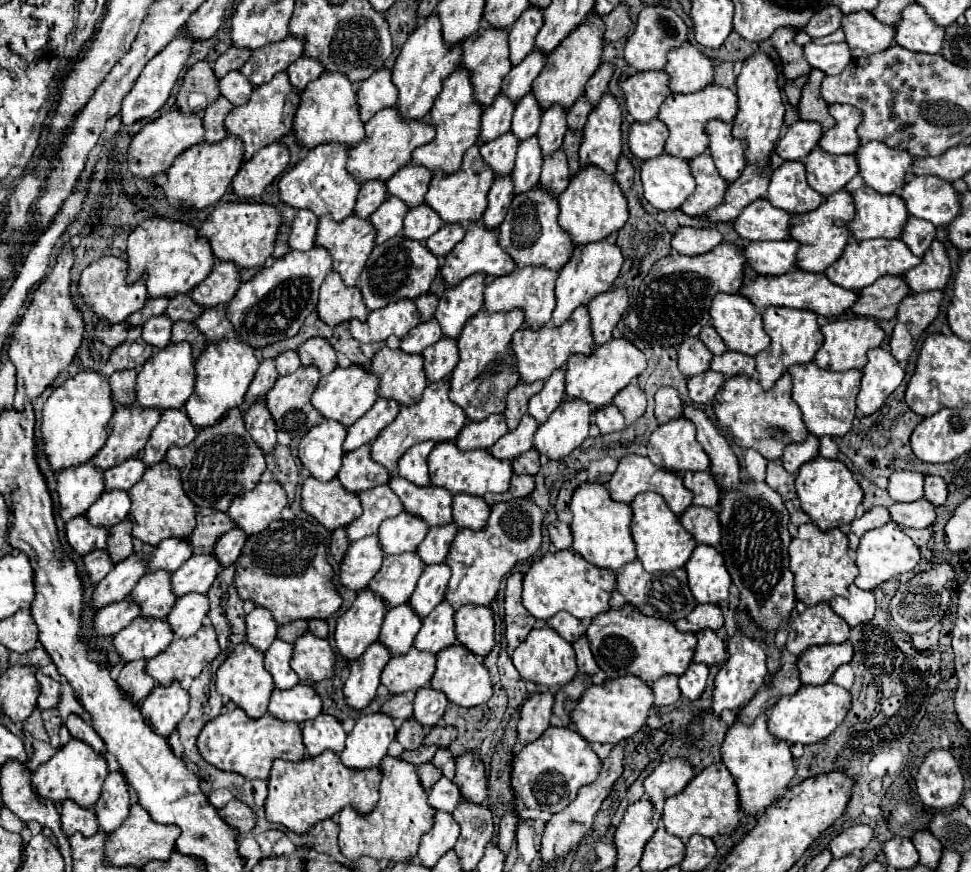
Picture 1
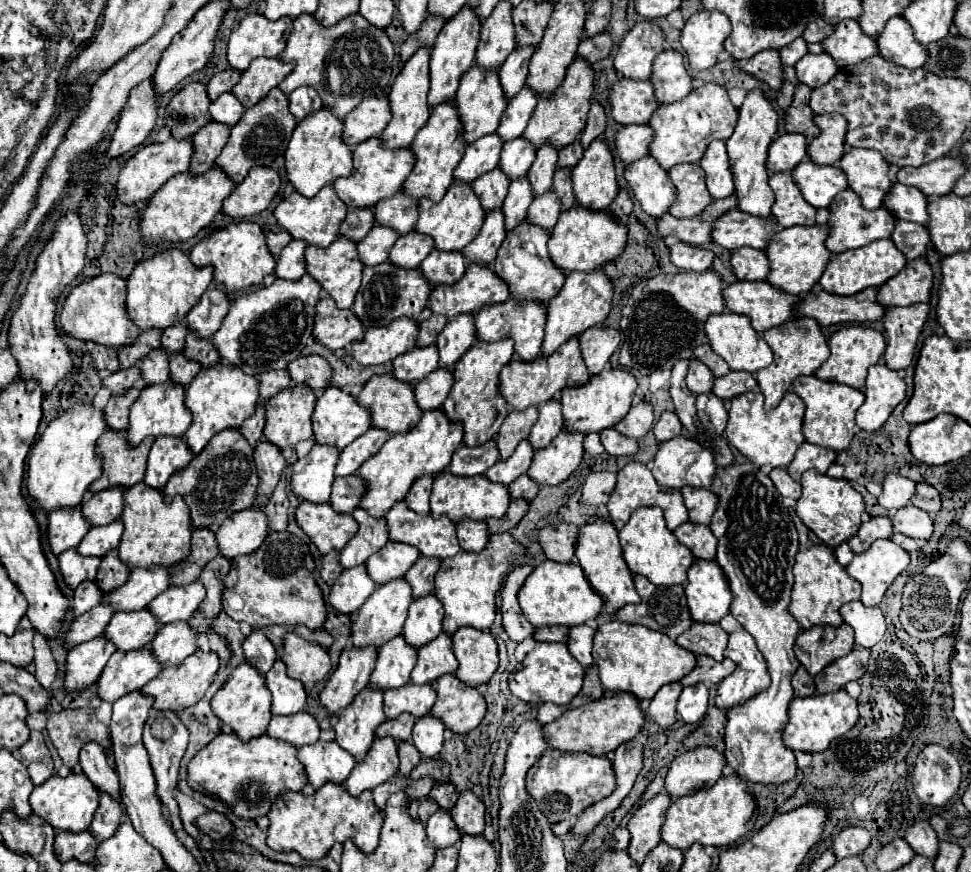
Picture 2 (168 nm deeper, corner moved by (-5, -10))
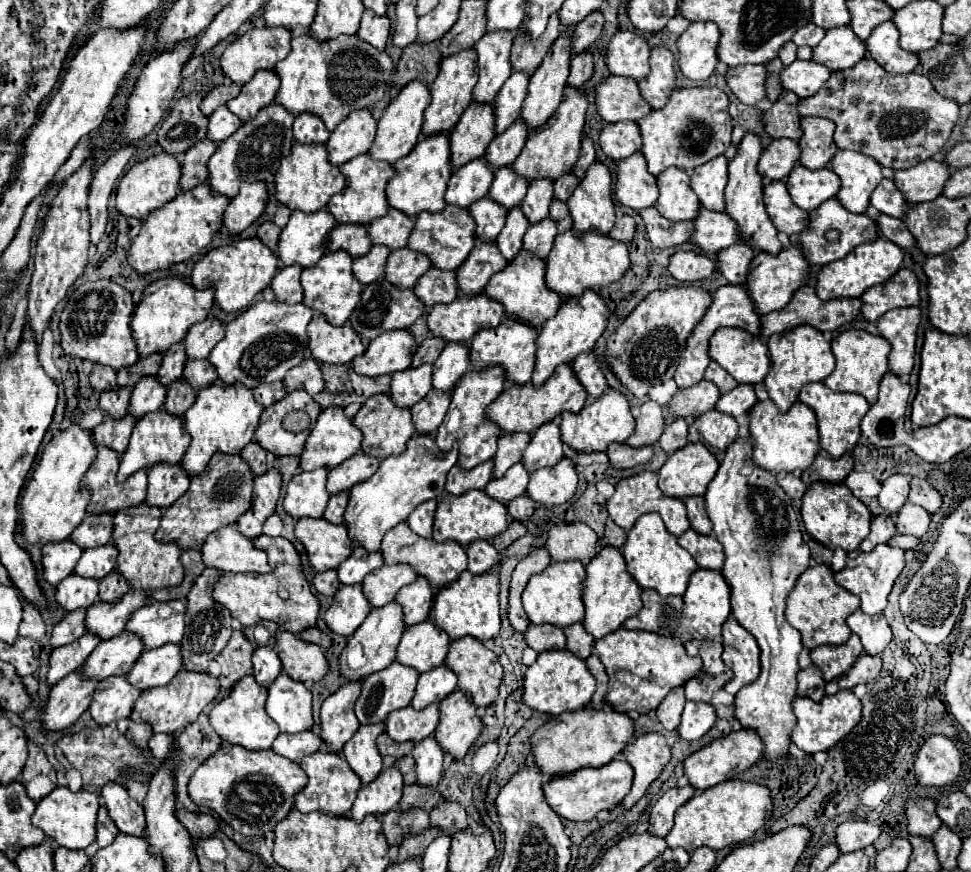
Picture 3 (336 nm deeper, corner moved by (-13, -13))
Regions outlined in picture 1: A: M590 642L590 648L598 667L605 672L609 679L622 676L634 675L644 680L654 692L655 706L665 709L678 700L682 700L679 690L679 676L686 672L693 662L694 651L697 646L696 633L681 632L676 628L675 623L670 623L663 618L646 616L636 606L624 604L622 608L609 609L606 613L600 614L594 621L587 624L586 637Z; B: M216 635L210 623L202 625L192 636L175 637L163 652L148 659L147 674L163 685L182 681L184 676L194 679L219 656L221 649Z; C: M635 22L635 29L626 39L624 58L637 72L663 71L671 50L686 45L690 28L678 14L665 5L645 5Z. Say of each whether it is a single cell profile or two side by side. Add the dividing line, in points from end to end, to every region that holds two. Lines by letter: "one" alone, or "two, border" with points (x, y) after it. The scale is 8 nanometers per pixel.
A: two, border (678, 677), (673, 673), (665, 674), (651, 685)
B: one
C: one

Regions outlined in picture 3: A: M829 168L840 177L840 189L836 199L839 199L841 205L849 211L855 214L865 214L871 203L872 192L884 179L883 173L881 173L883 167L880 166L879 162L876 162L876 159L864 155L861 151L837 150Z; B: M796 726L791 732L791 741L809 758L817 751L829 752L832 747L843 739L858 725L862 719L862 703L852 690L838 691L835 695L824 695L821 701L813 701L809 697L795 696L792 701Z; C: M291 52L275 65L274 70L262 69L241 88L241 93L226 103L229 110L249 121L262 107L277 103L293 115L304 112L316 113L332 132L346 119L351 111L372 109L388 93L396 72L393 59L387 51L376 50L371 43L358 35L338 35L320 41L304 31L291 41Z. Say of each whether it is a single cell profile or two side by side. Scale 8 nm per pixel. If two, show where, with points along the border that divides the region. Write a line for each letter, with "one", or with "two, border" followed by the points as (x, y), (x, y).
A: one
B: one
C: two, border (274, 69), (280, 82), (273, 99), (274, 101)

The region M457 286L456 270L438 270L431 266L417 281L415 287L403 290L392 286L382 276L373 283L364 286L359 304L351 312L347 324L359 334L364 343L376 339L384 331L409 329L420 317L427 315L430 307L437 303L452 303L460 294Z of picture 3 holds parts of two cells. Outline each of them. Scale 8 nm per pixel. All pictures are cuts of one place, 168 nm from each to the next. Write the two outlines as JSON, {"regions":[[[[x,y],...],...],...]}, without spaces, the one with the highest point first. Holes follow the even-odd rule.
{"regions":[[[[431,266],[412,289],[427,310],[437,303],[452,303],[460,294],[456,270],[438,270]]],[[[382,276],[373,283],[364,286],[359,304],[351,312],[347,324],[359,334],[364,343],[376,339],[384,331],[409,329],[420,317],[427,315],[427,308],[420,299],[416,298],[411,289],[403,290],[392,286],[387,278]]]]}

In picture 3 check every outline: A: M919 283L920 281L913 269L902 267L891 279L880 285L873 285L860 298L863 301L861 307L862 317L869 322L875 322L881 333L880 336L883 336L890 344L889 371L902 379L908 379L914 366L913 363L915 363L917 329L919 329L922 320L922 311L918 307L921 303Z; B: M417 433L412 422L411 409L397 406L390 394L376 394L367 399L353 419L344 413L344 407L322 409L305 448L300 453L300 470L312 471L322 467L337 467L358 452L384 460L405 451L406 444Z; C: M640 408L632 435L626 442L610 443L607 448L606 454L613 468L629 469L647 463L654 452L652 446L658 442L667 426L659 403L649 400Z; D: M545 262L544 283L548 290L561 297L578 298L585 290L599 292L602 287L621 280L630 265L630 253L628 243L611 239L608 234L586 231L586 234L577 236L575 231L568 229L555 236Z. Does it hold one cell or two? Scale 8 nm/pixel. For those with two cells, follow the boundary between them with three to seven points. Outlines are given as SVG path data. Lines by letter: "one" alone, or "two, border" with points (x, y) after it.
A: two, border (917, 306), (890, 308), (875, 322)
B: two, border (352, 420), (362, 433), (361, 451)
C: two, border (625, 443), (631, 447), (651, 446)
D: one

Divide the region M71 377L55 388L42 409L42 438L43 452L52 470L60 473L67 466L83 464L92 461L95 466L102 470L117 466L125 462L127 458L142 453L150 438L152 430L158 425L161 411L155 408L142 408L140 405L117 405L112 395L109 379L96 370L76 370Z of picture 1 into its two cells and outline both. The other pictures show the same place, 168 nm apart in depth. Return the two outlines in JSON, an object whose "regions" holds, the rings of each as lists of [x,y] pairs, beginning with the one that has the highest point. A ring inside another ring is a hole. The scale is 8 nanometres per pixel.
{"regions":[[[[76,370],[71,377],[55,388],[50,394],[48,400],[43,404],[42,409],[42,438],[43,438],[43,452],[52,470],[60,473],[60,470],[67,466],[75,466],[76,464],[83,464],[83,462],[91,461],[91,458],[100,451],[102,445],[105,444],[106,439],[111,433],[111,421],[115,412],[115,400],[112,395],[109,379],[96,370]]],[[[115,405],[111,433],[91,461],[102,470],[117,466],[127,458],[142,453],[152,430],[158,425],[161,411],[140,405]]]]}

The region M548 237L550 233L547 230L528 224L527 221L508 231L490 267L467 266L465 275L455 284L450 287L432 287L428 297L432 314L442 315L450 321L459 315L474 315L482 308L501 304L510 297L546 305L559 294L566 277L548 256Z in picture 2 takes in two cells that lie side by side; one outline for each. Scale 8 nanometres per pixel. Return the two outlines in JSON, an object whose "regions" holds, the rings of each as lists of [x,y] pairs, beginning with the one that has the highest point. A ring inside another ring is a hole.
{"regions":[[[[527,221],[506,233],[491,267],[496,276],[507,284],[509,296],[514,300],[535,301],[546,305],[561,291],[566,274],[556,268],[548,256],[548,237],[550,233],[547,233],[547,230],[528,224]]],[[[467,266],[465,275],[455,282],[455,284],[452,284],[450,287],[432,287],[430,296],[428,297],[428,307],[431,309],[433,315],[442,315],[444,319],[450,321],[451,319],[456,319],[459,315],[474,315],[476,312],[482,311],[484,307],[501,304],[510,298],[509,294],[509,287],[496,276],[491,266]]]]}

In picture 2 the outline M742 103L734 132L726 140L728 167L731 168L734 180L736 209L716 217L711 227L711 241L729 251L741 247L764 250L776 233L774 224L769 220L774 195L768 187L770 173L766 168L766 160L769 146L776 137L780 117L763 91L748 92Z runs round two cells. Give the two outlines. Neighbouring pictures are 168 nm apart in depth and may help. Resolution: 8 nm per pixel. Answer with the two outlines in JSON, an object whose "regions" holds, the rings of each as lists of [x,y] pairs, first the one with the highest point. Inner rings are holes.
{"regions":[[[[763,91],[748,92],[742,103],[738,110],[734,132],[726,140],[728,167],[731,168],[732,179],[734,180],[736,209],[746,212],[747,215],[756,217],[756,219],[768,220],[772,215],[771,205],[774,201],[774,195],[768,187],[770,173],[766,168],[766,160],[769,146],[776,137],[780,117]]],[[[737,209],[716,217],[711,227],[711,241],[727,250],[751,247],[764,250],[776,233],[774,224],[768,219],[756,219]]]]}

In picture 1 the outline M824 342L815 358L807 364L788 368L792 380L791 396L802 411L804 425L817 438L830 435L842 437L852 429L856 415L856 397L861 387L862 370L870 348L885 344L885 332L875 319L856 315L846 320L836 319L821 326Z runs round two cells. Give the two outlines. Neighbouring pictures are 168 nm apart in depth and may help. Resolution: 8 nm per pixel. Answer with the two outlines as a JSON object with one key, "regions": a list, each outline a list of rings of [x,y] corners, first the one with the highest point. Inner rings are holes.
{"regions":[[[[856,315],[846,320],[836,319],[821,326],[824,342],[816,351],[814,362],[825,370],[847,371],[857,369],[862,371],[867,362],[870,348],[877,348],[885,344],[885,332],[875,319]]],[[[812,361],[795,364],[787,370],[792,380],[791,396],[802,411],[804,425],[817,438],[830,435],[842,437],[852,429],[856,415],[856,397],[861,387],[862,372],[825,370]]]]}

